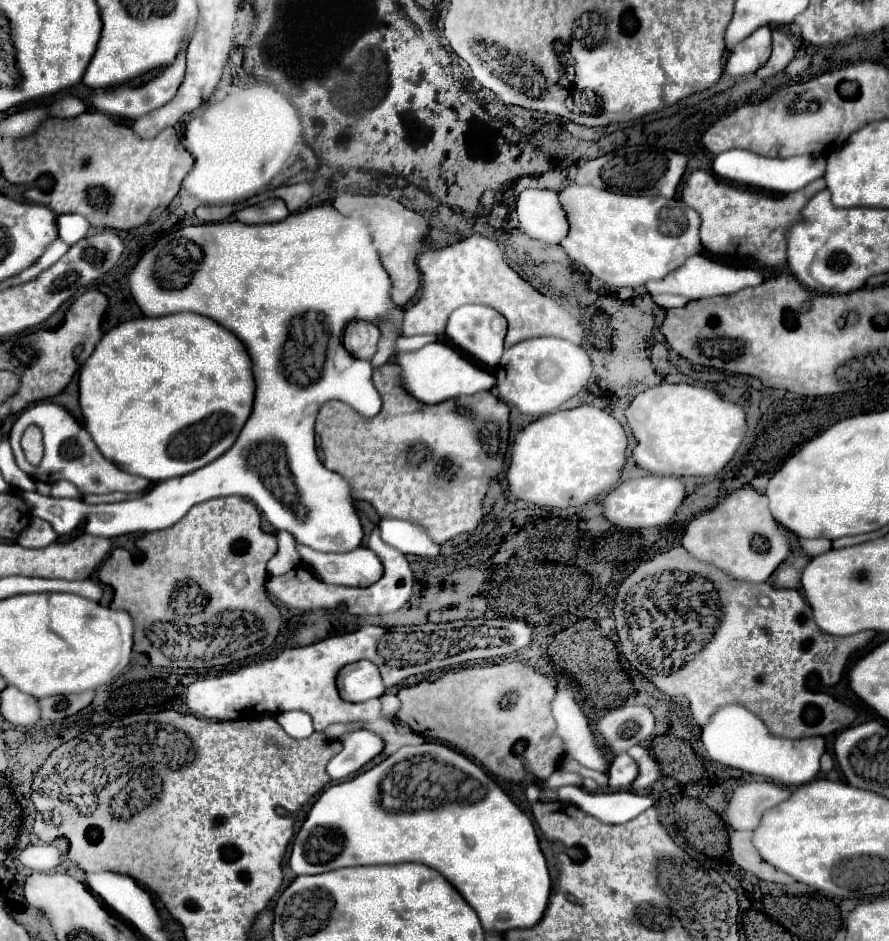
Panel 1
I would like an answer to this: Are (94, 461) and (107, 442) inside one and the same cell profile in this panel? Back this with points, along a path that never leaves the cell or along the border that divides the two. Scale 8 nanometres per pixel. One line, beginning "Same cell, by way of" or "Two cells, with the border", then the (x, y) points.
Two cells, with the border (83, 422), (85, 429), (89, 432), (95, 445), (107, 461), (117, 465), (121, 471), (148, 479), (150, 484)

